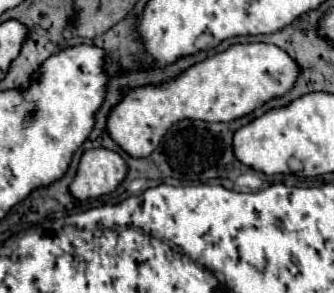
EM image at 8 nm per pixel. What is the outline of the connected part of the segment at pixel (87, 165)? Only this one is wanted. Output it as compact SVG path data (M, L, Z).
M88 149L84 151L76 175L70 183L70 195L74 199L92 199L112 193L126 177L126 163L116 151Z

